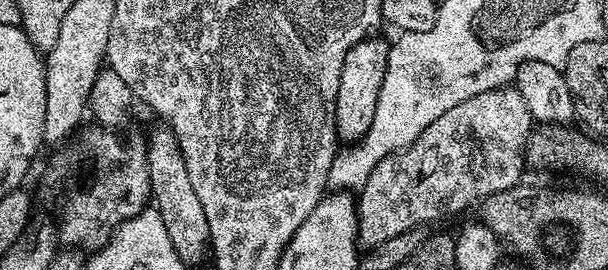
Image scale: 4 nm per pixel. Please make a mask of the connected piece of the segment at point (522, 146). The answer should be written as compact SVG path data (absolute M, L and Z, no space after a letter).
M513 85L477 93L477 97L461 101L461 105L453 105L449 113L441 113L441 117L437 117L437 121L433 121L433 125L429 125L429 129L425 129L425 133L421 133L406 149L377 161L377 165L364 181L357 195L357 238L360 244L367 249L376 247L381 245L381 241L389 241L389 237L397 237L397 233L423 227L434 219L445 218L446 215L455 215L466 207L474 208L493 193L520 186L523 155L525 159L529 138L533 133L531 123L533 124L533 113L527 99L521 97L521 93Z

